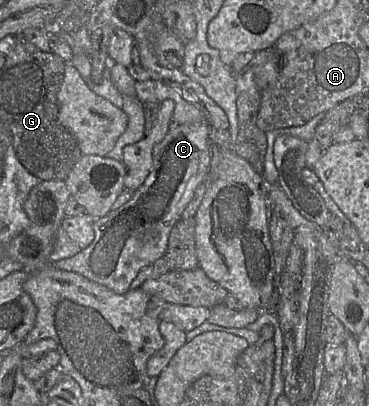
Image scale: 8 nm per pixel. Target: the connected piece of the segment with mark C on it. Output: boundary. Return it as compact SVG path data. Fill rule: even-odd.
M206 122L194 124L170 124L163 140L154 145L152 167L143 184L138 187L131 199L103 217L94 218L94 239L89 246L76 255L56 261L53 265L60 270L74 272L85 278L104 285L117 294L130 290L130 284L137 274L159 258L164 257L169 234L190 202L197 187L202 184L209 172L211 159L209 126Z

